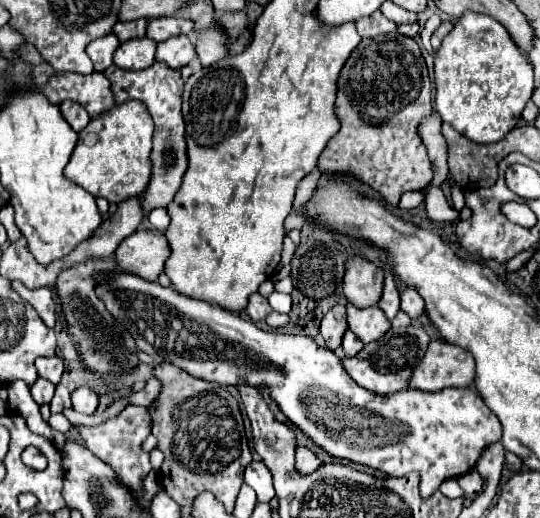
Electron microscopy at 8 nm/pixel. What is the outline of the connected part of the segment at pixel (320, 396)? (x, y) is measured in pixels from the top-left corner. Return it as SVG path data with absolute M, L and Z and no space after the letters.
M117 273L113 279L107 279L107 283L103 279L103 283L97 287L97 293L117 323L121 323L121 327L135 337L137 347L155 357L155 363L159 363L161 357L163 361L169 361L199 379L215 381L219 385L251 383L261 387L265 393L271 393L287 419L301 427L303 433L307 433L307 437L329 455L369 465L393 477L403 477L411 471L417 471L421 481L421 497L435 493L445 479L459 477L473 469L483 449L501 439L499 419L489 411L489 407L485 407L483 399L473 389L443 389L437 393L405 389L385 397L373 395L371 391L357 387L357 383L353 383L353 379L343 369L341 359L311 337L261 331L251 325L251 321L231 311L191 299L173 291L171 287L145 281L131 273Z

